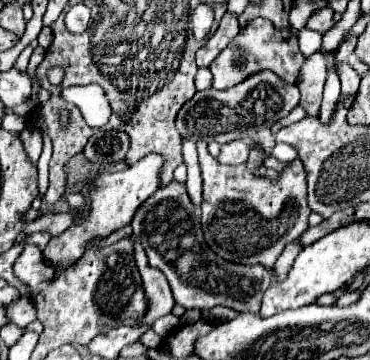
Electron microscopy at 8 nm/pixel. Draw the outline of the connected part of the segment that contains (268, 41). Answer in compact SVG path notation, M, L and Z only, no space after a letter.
M252 18L244 28L240 28L238 36L220 52L220 56L208 68L214 76L212 88L228 90L260 70L270 70L288 84L298 84L304 60L306 58L300 54L298 40L292 30L276 30L266 18Z

